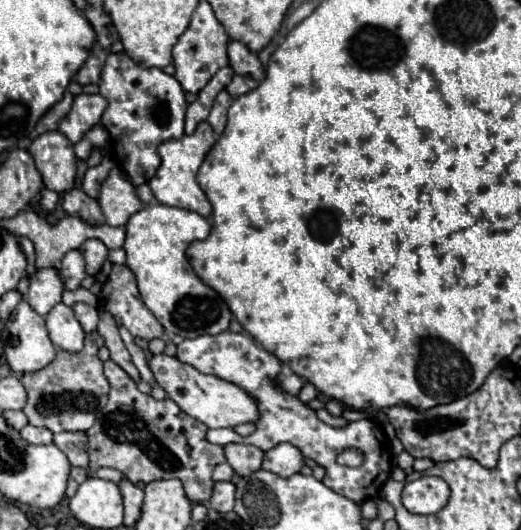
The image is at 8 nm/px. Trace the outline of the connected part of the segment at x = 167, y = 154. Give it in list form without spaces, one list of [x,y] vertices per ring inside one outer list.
[[[200,122],[198,128],[194,130],[194,134],[182,136],[178,140],[170,140],[170,142],[164,142],[164,144],[158,146],[158,156],[162,160],[162,164],[160,164],[156,176],[148,184],[150,184],[154,196],[160,204],[192,210],[192,212],[198,212],[204,218],[208,218],[212,214],[212,206],[210,206],[206,194],[202,192],[202,188],[196,182],[196,174],[198,174],[198,168],[204,162],[206,154],[214,146],[214,142],[216,142],[216,136],[214,136],[214,130],[210,128],[210,124]]]

